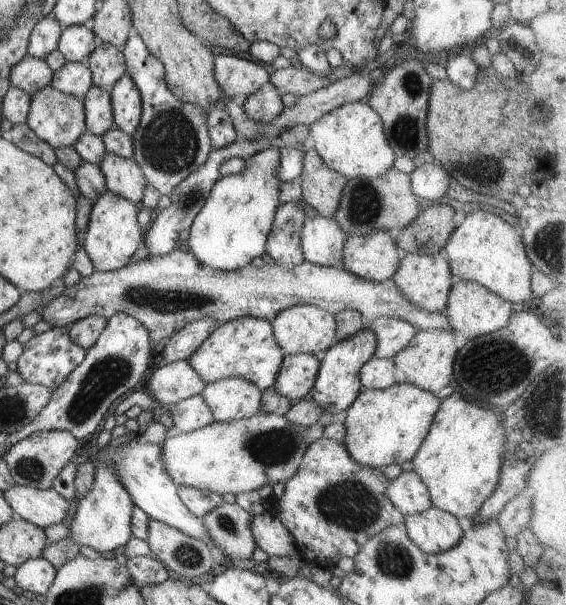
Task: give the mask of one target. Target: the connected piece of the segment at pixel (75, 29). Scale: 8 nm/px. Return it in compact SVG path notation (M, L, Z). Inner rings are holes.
M81 24L63 29L58 49L65 56L66 62L85 62L98 45L99 41L94 31Z

